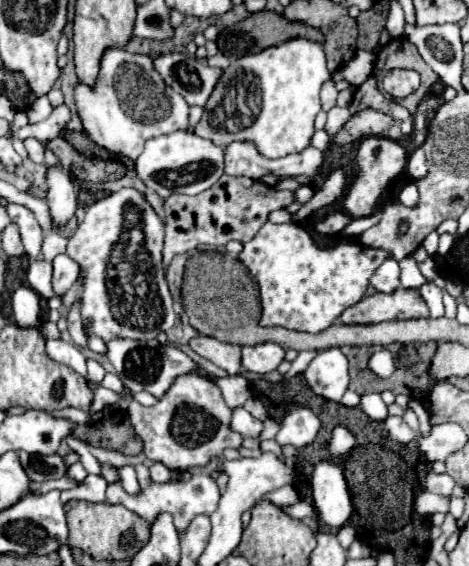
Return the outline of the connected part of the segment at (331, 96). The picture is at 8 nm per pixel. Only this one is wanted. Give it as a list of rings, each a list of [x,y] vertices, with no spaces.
[[[326,83],[322,87],[322,111],[330,111],[334,105],[336,105],[336,97],[338,97],[338,91],[334,89],[334,83]]]

